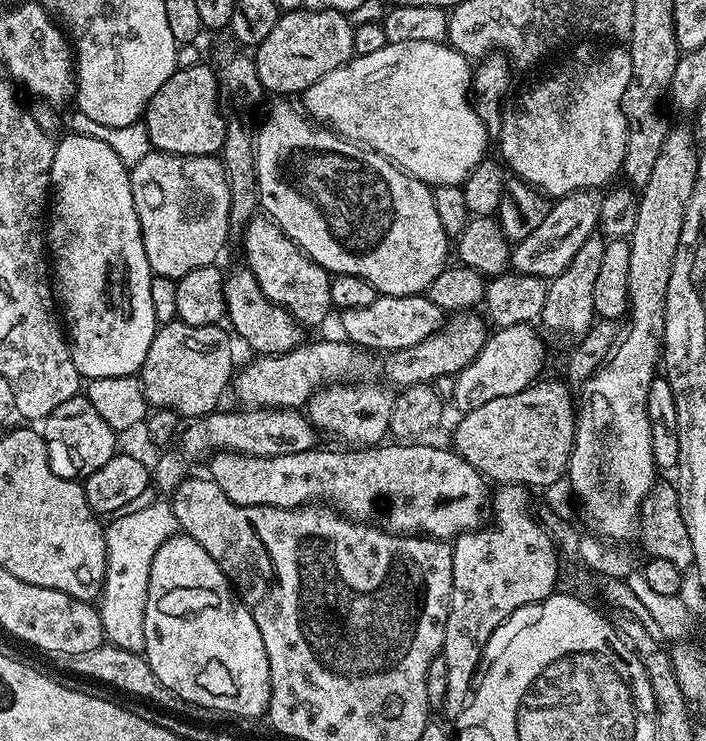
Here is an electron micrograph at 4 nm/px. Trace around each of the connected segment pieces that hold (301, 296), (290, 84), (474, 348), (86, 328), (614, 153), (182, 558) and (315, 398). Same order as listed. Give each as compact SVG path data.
M257 214L244 227L242 237L244 243L243 263L254 274L260 287L260 293L288 315L293 316L302 326L320 324L327 318L328 312L333 311L330 298L330 282L332 276L318 266L303 252L282 229L275 220L266 214Z
M301 6L294 12L284 12L274 22L266 42L254 50L254 59L258 78L265 93L280 92L281 97L288 98L296 92L303 94L318 78L338 70L338 66L348 63L354 55L354 24L342 12L332 8L310 8Z
M465 310L449 315L440 325L440 329L422 342L418 342L418 346L387 353L383 357L385 376L383 379L389 385L401 389L415 384L434 382L443 376L455 376L478 358L488 337L488 329L486 330L485 325L487 326L485 319L476 310Z
M67 134L68 136L59 137L56 149L54 150L54 162L52 163L52 179L50 181L50 219L46 224L46 244L50 249L50 272L54 277L54 295L58 301L59 311L62 313L63 323L66 325L66 336L70 341L72 357L74 358L74 366L78 366L81 377L85 381L97 380L98 378L118 378L119 376L137 375L142 366L142 362L146 358L146 350L150 350L150 342L154 338L157 330L156 319L154 318L154 301L150 298L150 282L154 275L150 262L146 262L146 250L142 242L142 230L138 222L138 214L134 210L134 194L132 193L132 178L130 175L129 165L122 162L122 158L118 158L118 154L114 154L114 150L110 150L110 146L106 146L106 142L98 142L98 138L90 138L89 136L78 136L75 134Z
M612 48L597 64L588 64L577 72L548 76L533 88L526 89L516 101L513 99L502 113L498 137L499 155L507 171L527 184L533 184L549 198L568 196L583 188L603 189L612 182L607 180L619 177L624 167L628 137L626 118L622 114L622 94L626 94L626 86L630 86L631 73L632 59L628 48Z
M175 534L162 542L154 554L149 572L149 594L146 598L145 612L145 646L142 655L147 660L150 670L154 670L154 678L158 678L158 682L162 682L162 686L166 686L166 690L174 693L177 701L184 703L185 700L188 704L209 708L212 712L229 712L232 716L263 717L268 711L268 703L272 697L270 662L266 658L266 646L262 646L262 634L258 630L258 622L254 622L250 610L234 591L233 585L218 566L218 562L214 562L214 558L210 558L210 554L206 554L206 550L202 550L202 546L198 546L198 542L194 542L194 538Z
M341 382L317 388L306 405L306 415L313 428L345 440L348 443L345 445L353 449L379 445L389 435L390 410L394 410L396 397L391 387L368 383L372 382Z

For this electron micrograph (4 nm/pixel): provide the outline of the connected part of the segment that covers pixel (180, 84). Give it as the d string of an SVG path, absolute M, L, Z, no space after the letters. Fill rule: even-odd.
M201 62L189 68L177 67L176 73L150 98L142 123L150 134L150 142L157 152L169 152L179 156L216 156L224 145L225 117L222 115L222 89L217 73Z

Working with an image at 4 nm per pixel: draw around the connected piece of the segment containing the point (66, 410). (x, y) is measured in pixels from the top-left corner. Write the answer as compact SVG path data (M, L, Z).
M77 394L62 402L58 410L47 416L42 421L42 435L46 442L50 470L67 480L80 480L94 474L98 466L106 466L106 462L110 462L110 458L118 452L118 434L106 426L106 421L98 414L98 410L94 410L94 406L90 406L88 397L84 394Z

